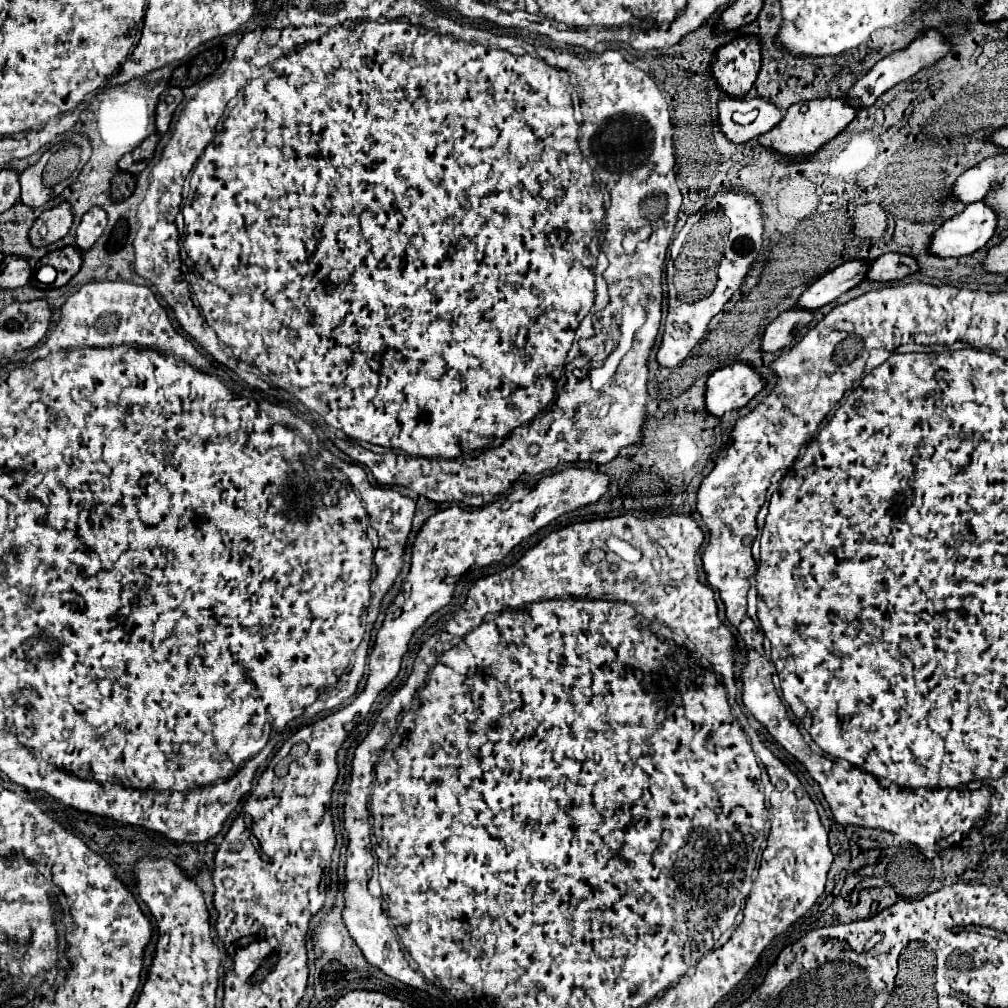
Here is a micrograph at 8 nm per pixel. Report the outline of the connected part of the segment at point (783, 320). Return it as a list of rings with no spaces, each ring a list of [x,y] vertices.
[[[786,311],[786,313],[780,313],[764,331],[762,335],[762,341],[760,341],[760,351],[764,353],[774,353],[774,351],[782,351],[786,349],[796,331],[800,331],[802,327],[810,325],[812,323],[812,317],[814,313],[812,311]]]

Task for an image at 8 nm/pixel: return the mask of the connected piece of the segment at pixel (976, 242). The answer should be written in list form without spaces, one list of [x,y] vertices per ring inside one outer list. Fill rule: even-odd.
[[[982,201],[972,203],[932,233],[928,255],[940,259],[972,255],[974,251],[982,249],[994,235],[996,221],[996,213]]]

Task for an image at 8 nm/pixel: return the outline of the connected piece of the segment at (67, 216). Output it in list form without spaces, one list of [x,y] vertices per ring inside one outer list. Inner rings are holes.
[[[60,203],[60,205],[56,205],[56,207],[44,211],[42,217],[36,219],[34,225],[30,227],[30,233],[28,233],[30,243],[32,243],[34,247],[40,247],[40,245],[46,247],[46,245],[50,245],[50,243],[54,243],[54,241],[60,241],[60,239],[68,233],[68,229],[70,229],[70,225],[72,225],[72,219],[74,219],[74,217],[72,217],[72,211],[70,211],[68,203]],[[42,223],[46,223],[46,227],[48,227],[46,239],[40,239],[40,235],[38,235],[38,229],[40,229]]]

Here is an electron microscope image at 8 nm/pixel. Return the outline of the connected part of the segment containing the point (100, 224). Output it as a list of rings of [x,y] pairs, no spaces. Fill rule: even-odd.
[[[92,207],[80,221],[78,231],[76,231],[76,247],[80,251],[88,251],[96,239],[102,235],[106,229],[106,213],[102,207]]]

